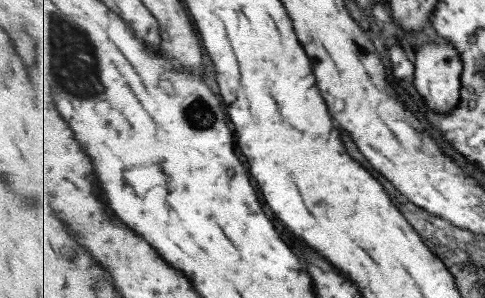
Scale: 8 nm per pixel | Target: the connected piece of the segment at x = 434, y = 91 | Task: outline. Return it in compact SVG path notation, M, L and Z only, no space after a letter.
M429 42L421 45L415 54L415 87L427 105L439 113L449 113L457 108L461 100L463 87L462 75L465 63L459 49L453 43Z

